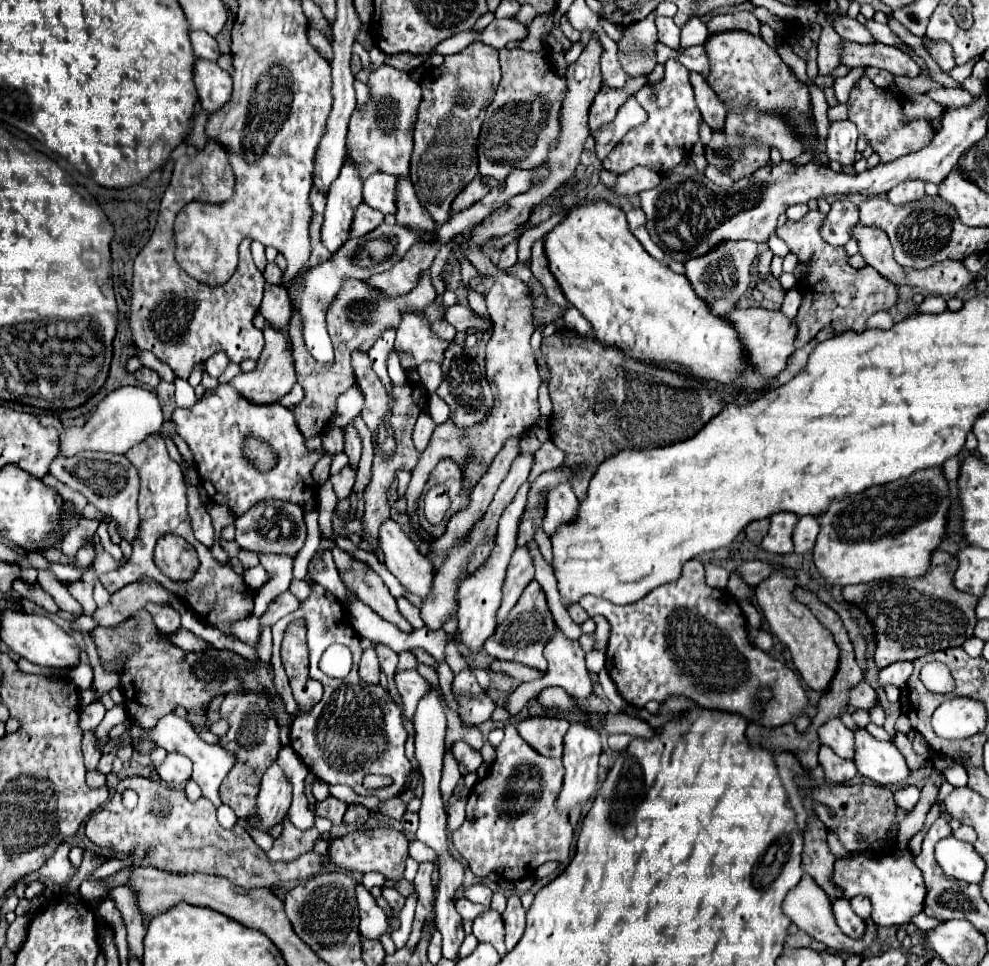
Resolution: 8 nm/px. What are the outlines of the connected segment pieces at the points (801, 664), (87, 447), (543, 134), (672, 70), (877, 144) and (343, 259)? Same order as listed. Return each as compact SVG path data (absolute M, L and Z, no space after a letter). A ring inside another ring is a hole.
M774 573L774 577L770 577L770 581L762 581L762 585L756 587L756 601L758 607L762 609L764 619L770 625L770 631L790 649L792 653L792 661L802 677L802 681L818 691L818 693L826 693L830 687L830 681L834 679L836 671L838 671L838 659L840 659L840 649L834 643L832 633L818 623L818 619L810 613L810 609L802 603L798 603L792 597L792 589L794 589L794 581L790 581L790 577L782 577L782 573Z
M120 387L112 391L90 419L82 427L64 427L60 420L51 414L37 414L41 425L58 429L60 447L58 457L74 457L80 451L100 451L100 453L126 453L130 447L138 445L152 433L160 433L164 417L154 391L142 387Z
M500 49L502 79L496 97L486 111L478 139L478 169L482 175L504 181L516 167L540 167L548 155L548 149L556 143L566 81L558 77L552 65L544 63L544 55L546 53L528 53L522 49Z
M668 59L664 79L658 85L654 85L654 89L642 87L636 93L636 99L646 109L648 121L642 127L630 129L624 135L624 139L612 149L612 153L602 161L602 165L610 173L618 173L618 175L622 175L638 165L650 167L656 173L668 173L680 161L684 161L686 153L690 153L692 147L700 141L698 129L702 125L702 115L694 101L694 91L690 85L690 71L682 69L682 65L678 65L676 59ZM652 91L658 95L656 101L650 99Z
M860 77L856 81L856 85L850 91L850 99L846 101L848 107L848 119L858 127L860 135L866 137L868 145L872 145L874 153L878 153L880 163L890 163L898 157L916 153L920 149L924 149L932 137L934 137L934 129L930 127L930 123L926 119L912 119L908 121L902 115L903 103L898 103L894 97L888 97L880 87L876 87L868 77Z
M382 223L380 227L376 227L374 231L370 231L366 237L354 237L350 241L346 241L346 245L342 245L342 249L338 253L334 253L330 257L330 261L320 263L318 267L310 269L304 275L302 285L298 285L298 279L292 281L290 287L290 299L292 303L298 307L302 319L304 319L304 341L308 351L312 353L312 357L316 361L328 363L334 359L334 351L332 351L332 341L326 333L326 309L332 303L332 299L336 297L338 289L342 287L342 281L346 277L352 279L366 279L378 273L384 273L386 269L390 269L398 259L402 259L402 255L410 249L410 245L414 245L418 239L418 233L414 233L414 229L402 229L400 225L386 225Z

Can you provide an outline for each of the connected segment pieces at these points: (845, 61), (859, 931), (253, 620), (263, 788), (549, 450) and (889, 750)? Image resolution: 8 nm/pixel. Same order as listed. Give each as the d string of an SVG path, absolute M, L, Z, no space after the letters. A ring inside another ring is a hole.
M842 41L840 63L846 67L858 67L858 65L880 67L894 75L906 75L906 77L920 75L920 67L906 53L882 43L860 45L852 41Z
M848 899L832 901L832 911L834 911L836 923L838 923L838 927L842 929L844 935L848 935L848 937L852 937L852 939L860 939L860 937L864 935L864 931L866 931L864 919L860 919L860 917L852 911Z
M250 615L250 617L246 617L244 621L236 623L236 625L232 627L232 633L234 633L242 643L248 643L250 647L258 647L258 643L260 643L260 621L258 621L258 617Z
M274 763L264 773L262 783L260 783L260 791L258 791L254 817L260 823L254 825L248 819L238 819L238 825L244 827L246 831L248 829L258 829L258 831L268 833L274 825L284 821L284 817L288 813L288 807L290 807L290 801L292 801L292 787L286 781L278 763Z
M546 441L540 451L536 451L536 459L534 459L534 467L532 467L532 473L528 477L528 481L534 481L540 473L544 471L552 471L556 467L560 467L564 461L564 453L552 443L552 441Z
M866 729L854 733L856 739L856 767L858 773L882 787L900 785L908 779L910 767L904 755L890 743L874 739Z

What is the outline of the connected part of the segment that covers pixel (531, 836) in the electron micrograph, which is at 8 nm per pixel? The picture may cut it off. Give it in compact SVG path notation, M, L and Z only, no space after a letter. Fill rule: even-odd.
M514 725L504 727L504 741L496 749L496 761L492 763L488 777L472 787L466 805L466 821L458 831L452 833L452 843L456 851L468 861L468 867L472 867L472 873L476 877L496 873L504 879L518 881L534 875L534 871L546 861L562 863L568 859L574 829L568 821L568 813L554 805L562 789L562 779L564 765L560 759L544 757L534 751L530 745L526 745L526 741L522 741Z

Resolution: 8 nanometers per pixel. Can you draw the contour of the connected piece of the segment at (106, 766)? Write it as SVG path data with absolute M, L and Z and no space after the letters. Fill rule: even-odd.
M110 751L110 753L104 753L102 757L100 757L100 761L98 761L98 773L102 773L102 775L108 775L110 771L112 771L112 761L114 761L114 757L116 757L116 751Z

